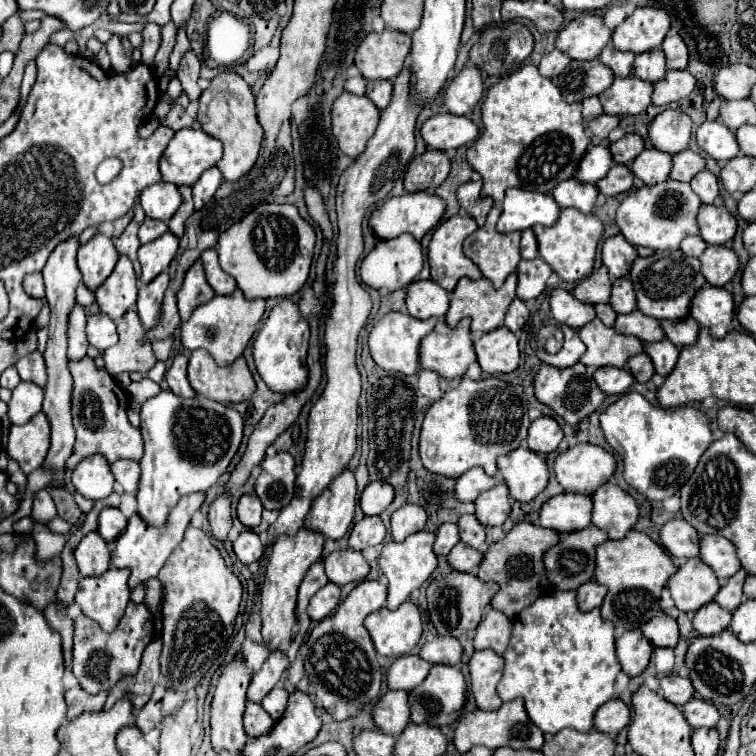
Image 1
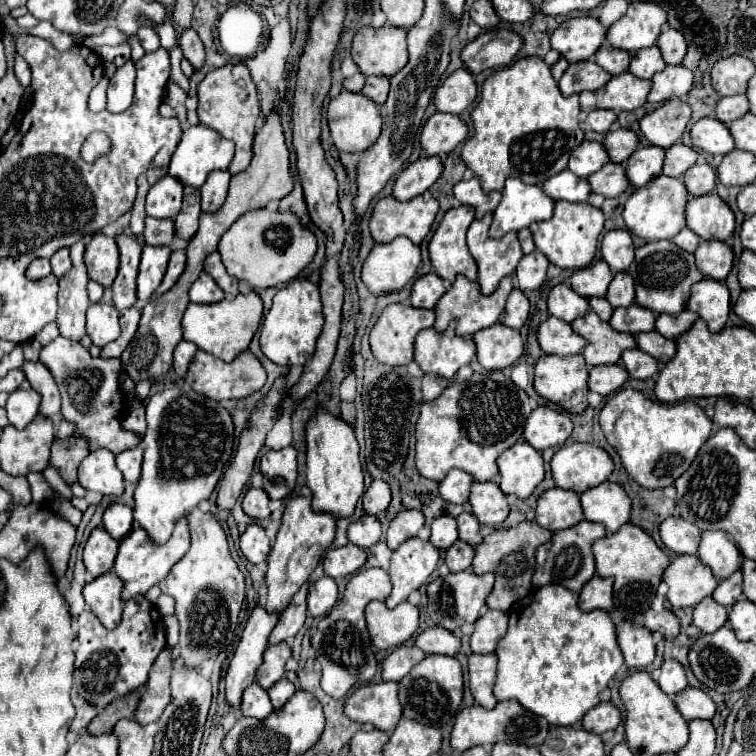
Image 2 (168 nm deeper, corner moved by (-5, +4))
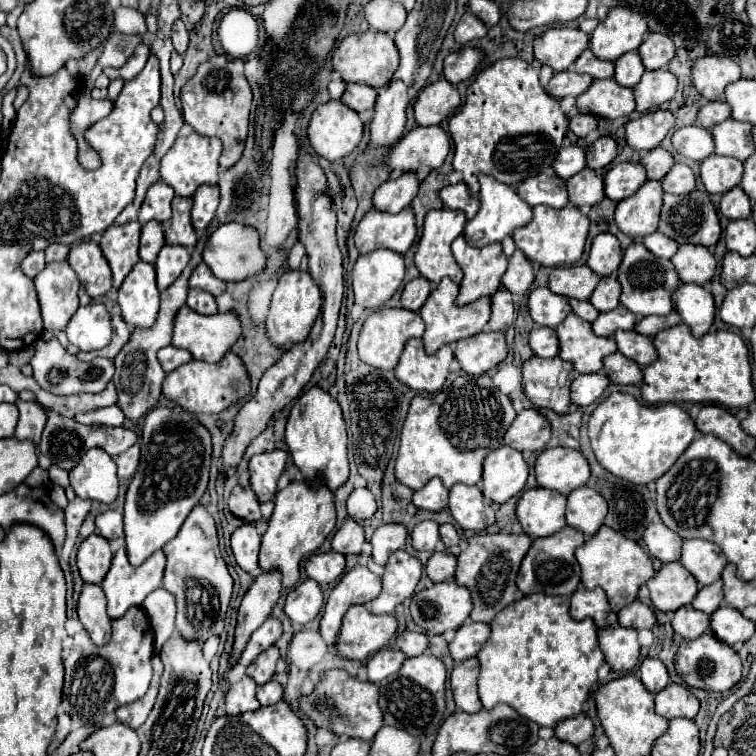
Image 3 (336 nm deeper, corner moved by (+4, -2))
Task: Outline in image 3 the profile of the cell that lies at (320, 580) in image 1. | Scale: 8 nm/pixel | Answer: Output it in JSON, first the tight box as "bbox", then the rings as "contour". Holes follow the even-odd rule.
{"bbox":[240,617,282,665],"contour":[[[276,617],[266,619],[264,625],[258,627],[252,633],[252,637],[250,637],[250,641],[248,641],[248,645],[246,645],[246,649],[244,649],[242,657],[240,657],[240,663],[242,665],[252,663],[252,659],[256,655],[260,655],[260,651],[266,651],[268,647],[272,647],[280,637],[282,637],[282,623],[280,623],[280,619],[276,619]]]}

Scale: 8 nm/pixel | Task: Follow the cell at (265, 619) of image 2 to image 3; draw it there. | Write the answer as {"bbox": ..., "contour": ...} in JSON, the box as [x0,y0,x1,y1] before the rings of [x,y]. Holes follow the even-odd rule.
{"bbox":[230,571,280,667],"contour":[[[270,571],[256,577],[256,581],[246,591],[240,609],[238,609],[238,625],[234,635],[234,647],[230,653],[230,667],[234,667],[240,659],[240,651],[244,651],[250,635],[270,617],[278,597],[280,597],[280,573]]]}

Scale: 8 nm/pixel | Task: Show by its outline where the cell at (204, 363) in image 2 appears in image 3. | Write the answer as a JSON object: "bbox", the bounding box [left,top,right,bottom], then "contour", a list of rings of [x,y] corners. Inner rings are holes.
{"bbox":[162,351,250,413],"contour":[[[232,351],[218,363],[204,363],[204,361],[188,361],[166,375],[162,393],[176,401],[180,407],[192,413],[220,413],[228,409],[232,403],[238,403],[250,395],[250,375],[238,355]]]}

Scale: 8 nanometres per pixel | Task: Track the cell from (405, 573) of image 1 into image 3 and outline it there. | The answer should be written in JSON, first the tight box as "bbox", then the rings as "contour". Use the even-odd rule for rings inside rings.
{"bbox":[370,549,422,615],"contour":[[[404,549],[390,555],[384,575],[382,575],[382,591],[370,603],[370,611],[374,615],[392,613],[396,605],[408,599],[422,575],[422,563],[418,557],[406,553]]]}

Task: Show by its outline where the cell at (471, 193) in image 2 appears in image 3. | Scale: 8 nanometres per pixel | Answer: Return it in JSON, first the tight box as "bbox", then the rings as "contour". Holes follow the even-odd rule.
{"bbox":[440,183,480,219],"contour":[[[456,183],[456,185],[446,185],[440,191],[440,199],[450,207],[450,209],[460,209],[466,213],[466,219],[472,219],[472,215],[476,215],[476,211],[480,209],[480,201],[478,197],[470,195],[466,183]]]}

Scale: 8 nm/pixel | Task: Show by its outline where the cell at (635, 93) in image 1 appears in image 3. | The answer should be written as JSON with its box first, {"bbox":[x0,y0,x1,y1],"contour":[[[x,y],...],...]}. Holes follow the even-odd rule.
{"bbox":[576,79,634,119],"contour":[[[614,79],[594,81],[584,95],[576,99],[580,113],[592,113],[604,119],[626,117],[634,111],[634,91],[618,85]]]}

